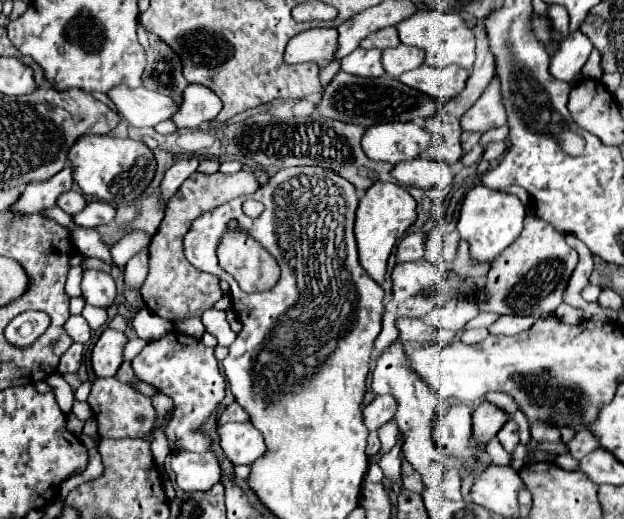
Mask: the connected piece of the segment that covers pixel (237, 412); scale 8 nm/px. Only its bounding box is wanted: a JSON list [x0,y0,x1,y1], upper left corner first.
[219,401,247,425]

